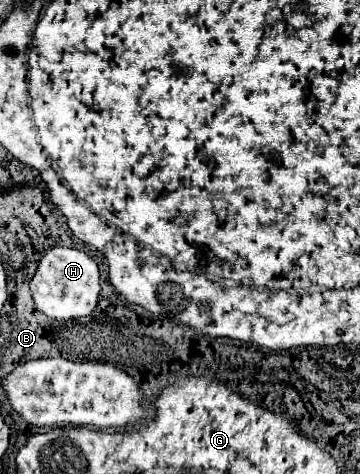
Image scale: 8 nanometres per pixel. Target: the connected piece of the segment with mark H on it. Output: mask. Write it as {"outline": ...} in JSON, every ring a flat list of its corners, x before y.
{"outline":[[53,247,43,253,39,267,31,279,31,293,35,307,51,319,77,319,91,315,99,303,99,269,97,263,79,249]]}

